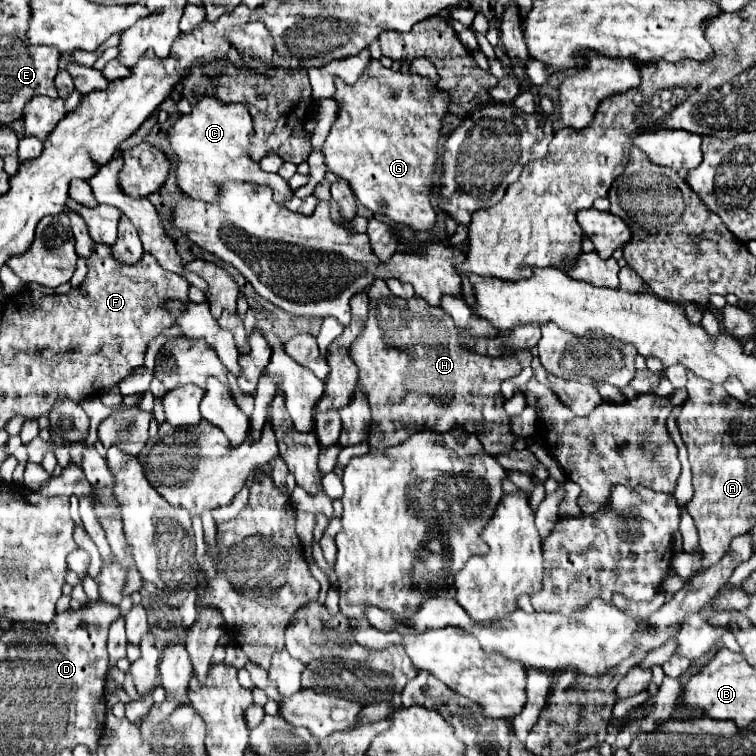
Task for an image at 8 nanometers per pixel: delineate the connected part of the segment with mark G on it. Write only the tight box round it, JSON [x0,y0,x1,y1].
[323,60,451,234]

